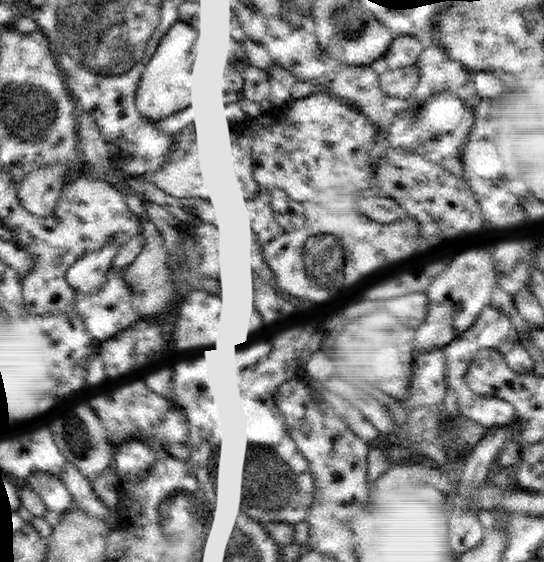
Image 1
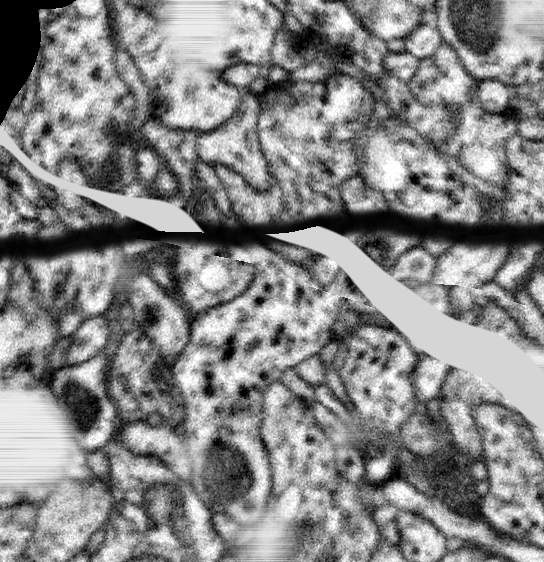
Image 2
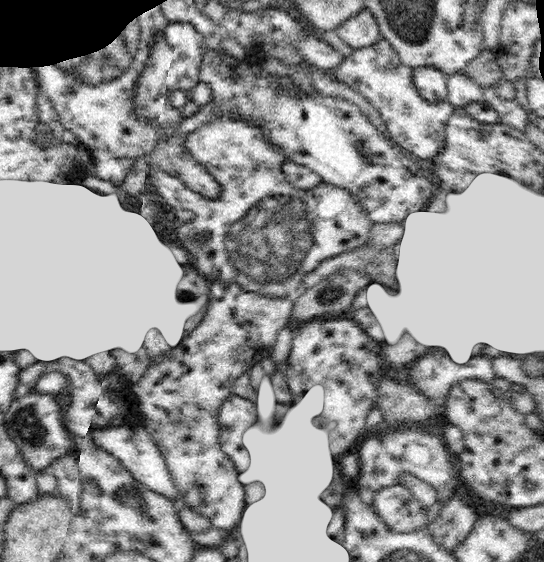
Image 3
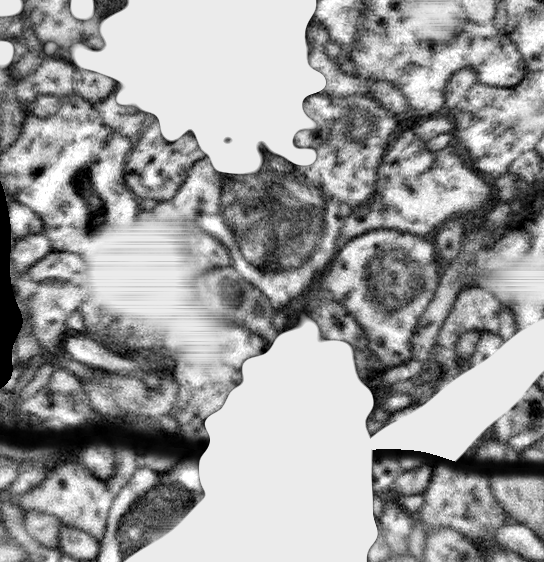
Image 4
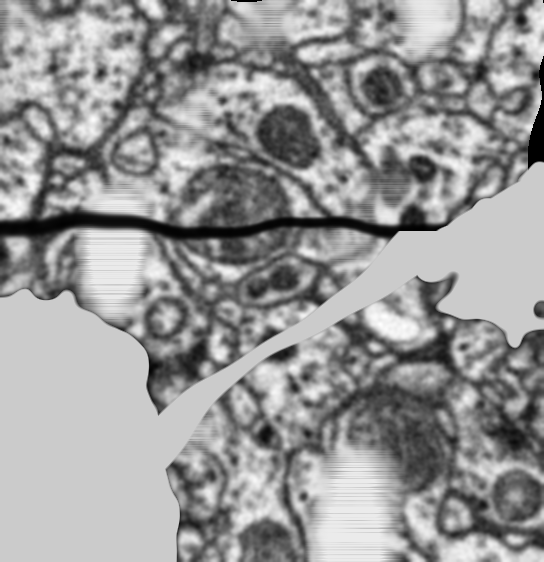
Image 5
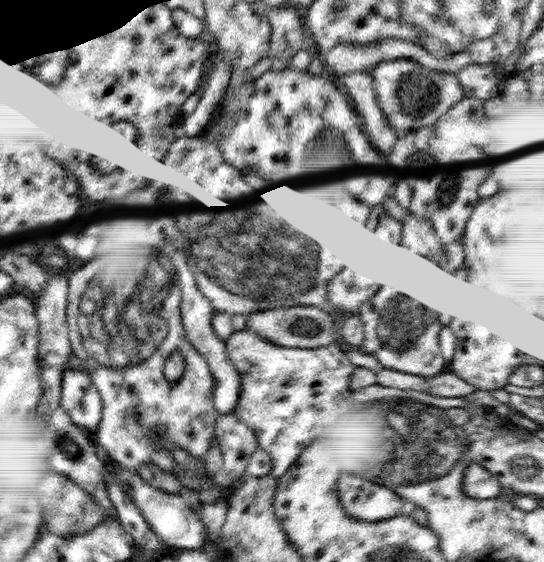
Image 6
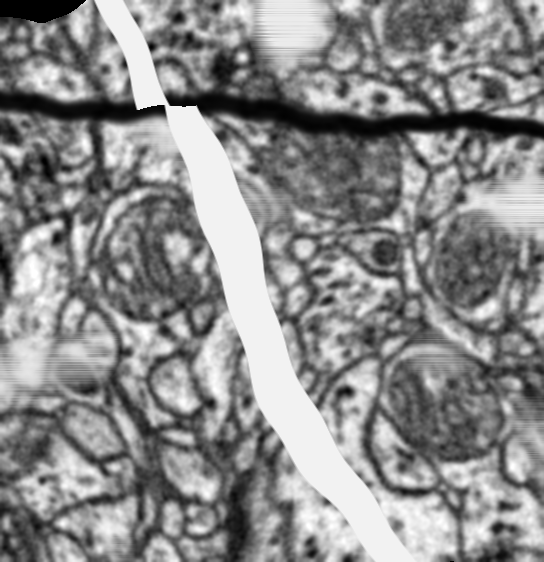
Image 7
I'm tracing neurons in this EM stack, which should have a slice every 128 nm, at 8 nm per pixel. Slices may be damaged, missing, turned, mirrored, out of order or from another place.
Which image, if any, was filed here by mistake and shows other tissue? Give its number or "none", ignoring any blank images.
none

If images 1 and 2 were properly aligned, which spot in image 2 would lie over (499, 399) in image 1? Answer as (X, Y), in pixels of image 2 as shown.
(477, 431)

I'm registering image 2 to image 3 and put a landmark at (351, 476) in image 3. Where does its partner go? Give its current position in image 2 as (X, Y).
(378, 490)

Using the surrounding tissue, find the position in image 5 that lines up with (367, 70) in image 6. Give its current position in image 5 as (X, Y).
(332, 69)

